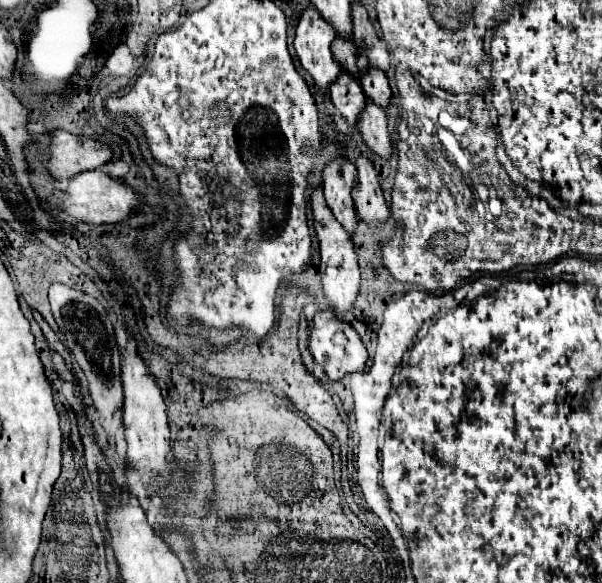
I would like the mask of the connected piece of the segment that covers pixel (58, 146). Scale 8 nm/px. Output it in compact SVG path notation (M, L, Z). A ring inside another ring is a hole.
M51 131L49 157L43 161L53 179L69 179L87 169L97 169L111 159L111 147L77 139L67 131Z

